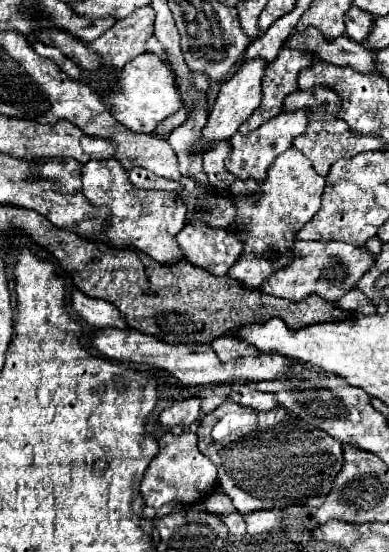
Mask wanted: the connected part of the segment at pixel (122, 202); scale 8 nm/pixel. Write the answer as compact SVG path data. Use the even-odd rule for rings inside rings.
M117 159L89 161L83 165L83 193L93 205L107 205L111 209L111 223L107 237L115 247L135 247L163 265L181 261L183 253L177 245L177 233L185 225L187 207L175 191L141 191L131 185L127 171Z

